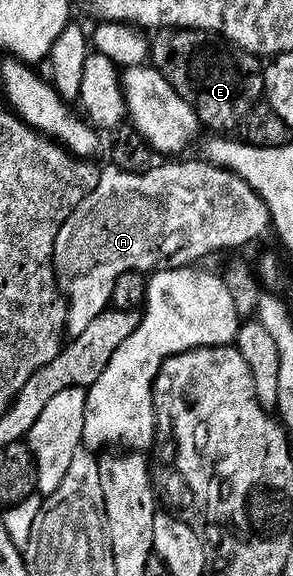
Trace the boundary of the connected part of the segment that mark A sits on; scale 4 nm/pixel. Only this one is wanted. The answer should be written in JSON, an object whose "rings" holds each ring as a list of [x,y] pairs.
{"rings":[[[206,159],[187,160],[184,164],[175,164],[179,162],[167,162],[171,164],[163,164],[152,166],[145,172],[121,172],[114,166],[107,166],[100,171],[99,181],[97,182],[97,190],[93,190],[81,202],[81,206],[77,206],[77,210],[73,210],[73,214],[61,226],[61,230],[57,234],[57,242],[55,243],[55,275],[57,283],[69,305],[67,309],[67,332],[72,337],[85,334],[85,330],[89,327],[89,322],[93,322],[93,318],[97,318],[102,312],[108,311],[111,303],[111,295],[113,294],[113,285],[117,283],[117,278],[121,278],[121,274],[126,272],[141,272],[144,274],[154,273],[156,270],[162,269],[164,266],[169,268],[181,268],[184,266],[194,265],[196,262],[203,262],[206,256],[211,256],[214,252],[223,252],[226,248],[235,248],[231,250],[243,250],[246,244],[254,242],[258,236],[263,236],[272,227],[271,212],[265,206],[265,202],[253,190],[253,186],[249,186],[249,182],[245,182],[236,172],[231,172],[227,168],[218,168],[216,164],[207,163]]]}

